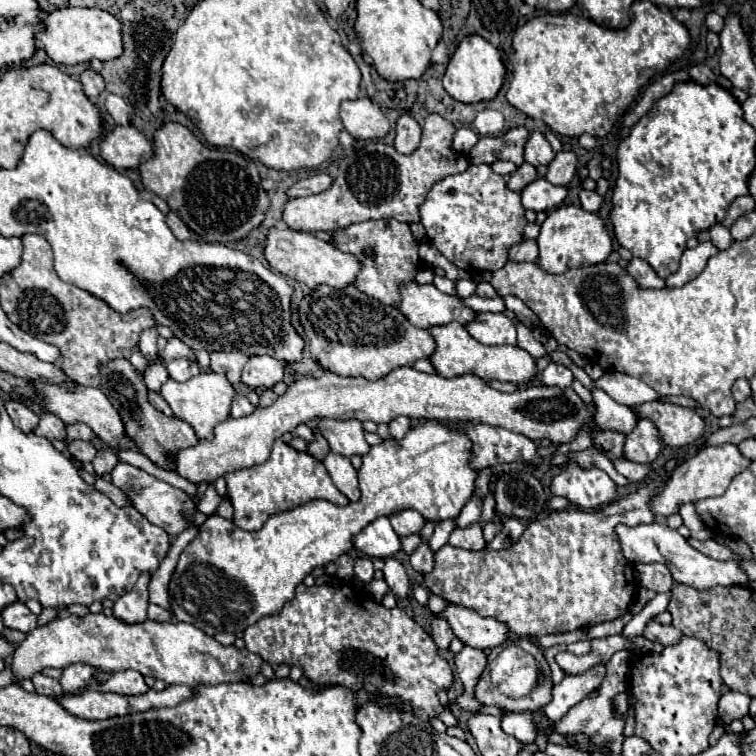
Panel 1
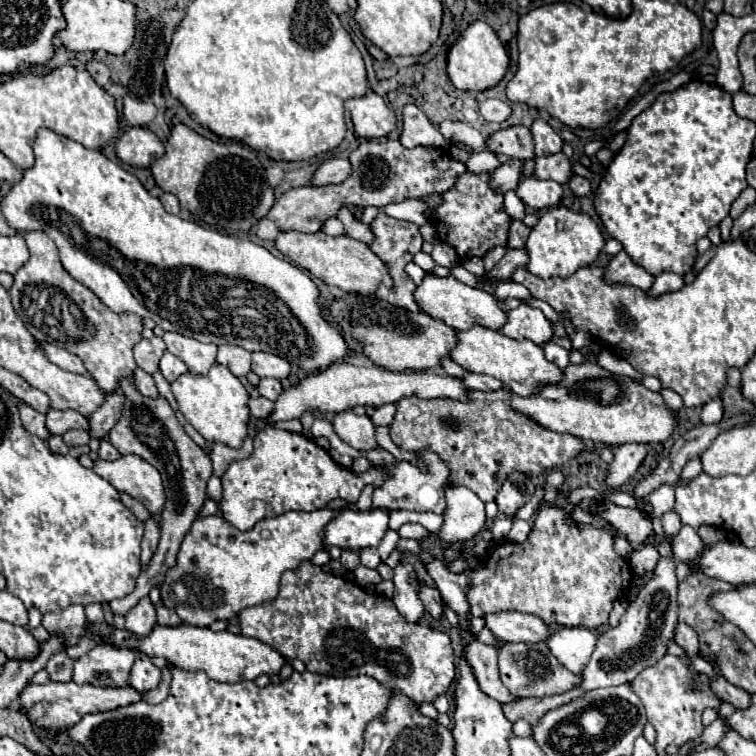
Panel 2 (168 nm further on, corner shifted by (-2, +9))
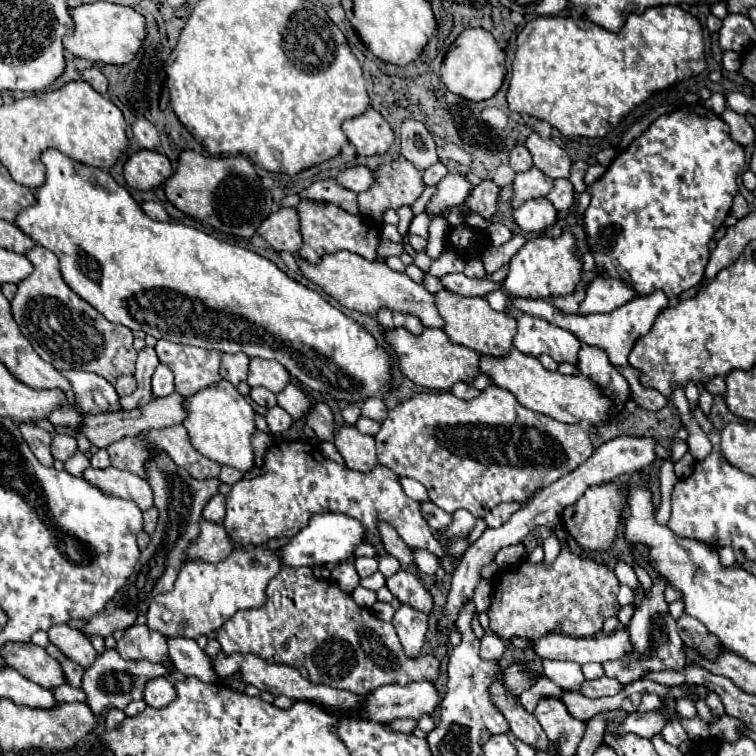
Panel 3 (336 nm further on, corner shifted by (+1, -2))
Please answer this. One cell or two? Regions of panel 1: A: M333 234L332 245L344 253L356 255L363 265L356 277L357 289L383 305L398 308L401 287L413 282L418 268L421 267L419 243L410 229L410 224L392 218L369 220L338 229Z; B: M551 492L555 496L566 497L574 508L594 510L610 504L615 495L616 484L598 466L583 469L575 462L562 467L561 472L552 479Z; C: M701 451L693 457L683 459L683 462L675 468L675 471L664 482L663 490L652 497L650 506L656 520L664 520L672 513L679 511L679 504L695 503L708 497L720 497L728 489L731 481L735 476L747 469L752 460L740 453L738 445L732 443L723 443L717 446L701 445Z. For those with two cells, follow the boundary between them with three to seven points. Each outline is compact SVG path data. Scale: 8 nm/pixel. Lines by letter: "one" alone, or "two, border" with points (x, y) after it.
A: one
B: one
C: one

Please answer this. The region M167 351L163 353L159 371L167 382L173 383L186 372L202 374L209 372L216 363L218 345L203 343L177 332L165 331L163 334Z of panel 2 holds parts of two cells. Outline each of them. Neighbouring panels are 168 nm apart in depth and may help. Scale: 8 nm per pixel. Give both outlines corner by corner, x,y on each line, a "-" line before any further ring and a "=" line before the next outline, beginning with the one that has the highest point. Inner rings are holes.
165,331
163,334
167,351
185,362
188,372
202,374
209,372
216,363
218,345
203,343
177,332
=
169,351
163,353
158,369
163,373
165,380
170,383
173,383
181,374
188,372
185,362

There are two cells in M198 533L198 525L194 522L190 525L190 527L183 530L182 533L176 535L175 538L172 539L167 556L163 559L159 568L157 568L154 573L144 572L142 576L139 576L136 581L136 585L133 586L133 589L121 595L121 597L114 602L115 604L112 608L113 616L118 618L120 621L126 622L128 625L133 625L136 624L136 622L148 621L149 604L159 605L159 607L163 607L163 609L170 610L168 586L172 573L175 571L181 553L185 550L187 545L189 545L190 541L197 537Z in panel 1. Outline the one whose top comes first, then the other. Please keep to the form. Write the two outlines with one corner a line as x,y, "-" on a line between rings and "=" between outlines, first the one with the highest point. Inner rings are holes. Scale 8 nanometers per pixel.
194,522
190,527
187,527
187,529
172,539
167,556
161,562
159,568
152,573
151,581
148,585
150,604
159,605
163,609
170,610
168,586
172,573
175,571
181,553
189,545
190,541
197,537
198,533
198,525
=
144,572
142,576
139,576
133,589
121,595
114,602
113,616
128,625
148,621
148,606
150,604
148,585
151,581
151,576
152,573

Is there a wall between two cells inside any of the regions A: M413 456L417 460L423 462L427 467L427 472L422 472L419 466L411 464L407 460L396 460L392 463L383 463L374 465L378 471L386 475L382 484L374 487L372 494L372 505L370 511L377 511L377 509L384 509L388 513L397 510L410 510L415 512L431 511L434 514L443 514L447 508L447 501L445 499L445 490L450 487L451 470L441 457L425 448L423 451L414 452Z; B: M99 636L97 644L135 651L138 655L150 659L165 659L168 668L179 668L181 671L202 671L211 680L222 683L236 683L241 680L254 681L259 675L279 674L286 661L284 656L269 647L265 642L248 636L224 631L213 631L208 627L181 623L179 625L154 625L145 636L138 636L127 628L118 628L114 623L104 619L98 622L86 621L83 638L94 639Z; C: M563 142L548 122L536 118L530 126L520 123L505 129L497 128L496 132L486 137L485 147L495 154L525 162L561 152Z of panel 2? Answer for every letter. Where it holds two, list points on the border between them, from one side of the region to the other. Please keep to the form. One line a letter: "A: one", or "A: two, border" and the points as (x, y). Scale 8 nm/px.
A: one
B: one
C: two, border (529, 126), (532, 142), (535, 157)

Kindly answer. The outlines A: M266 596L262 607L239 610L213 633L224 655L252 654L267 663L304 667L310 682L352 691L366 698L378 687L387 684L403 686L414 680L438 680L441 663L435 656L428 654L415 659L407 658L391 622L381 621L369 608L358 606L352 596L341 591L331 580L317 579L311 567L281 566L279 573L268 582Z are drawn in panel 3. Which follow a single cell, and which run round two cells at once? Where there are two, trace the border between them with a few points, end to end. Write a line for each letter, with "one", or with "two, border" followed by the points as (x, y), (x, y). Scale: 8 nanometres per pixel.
A: one

